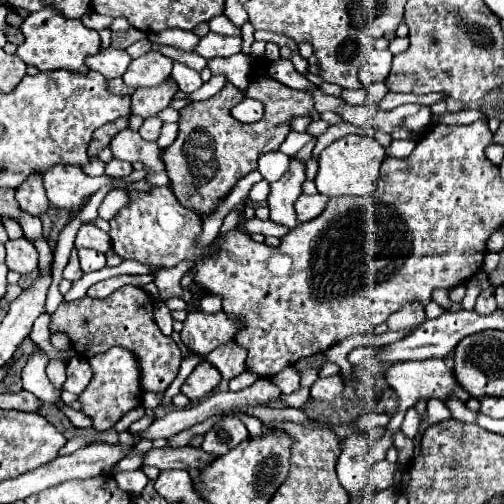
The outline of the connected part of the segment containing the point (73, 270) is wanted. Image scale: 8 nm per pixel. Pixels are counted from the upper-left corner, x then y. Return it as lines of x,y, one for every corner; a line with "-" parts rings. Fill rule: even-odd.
73,247
69,257
69,262
63,270
63,278
74,282
80,279
82,275
83,272
80,268
79,259
77,256
77,249
76,247

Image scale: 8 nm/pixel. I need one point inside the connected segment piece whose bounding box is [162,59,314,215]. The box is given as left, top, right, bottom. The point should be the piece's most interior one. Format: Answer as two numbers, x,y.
213,151

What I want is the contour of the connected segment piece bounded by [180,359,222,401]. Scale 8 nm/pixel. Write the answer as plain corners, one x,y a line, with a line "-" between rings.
202,359
194,371
188,375
188,379
184,381
184,385
180,387
180,391
190,399
190,401
200,401
202,397
206,397
208,393
212,393
218,383
222,381
220,371
216,371
214,365
208,365
206,359

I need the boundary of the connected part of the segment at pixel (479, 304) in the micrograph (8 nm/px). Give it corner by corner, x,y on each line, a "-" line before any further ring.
488,287
488,289
484,289
480,295
478,295
478,299
476,299
476,311
478,313
482,313
482,315
490,315
492,311
496,311
496,299
494,299
494,293
492,293
492,289

